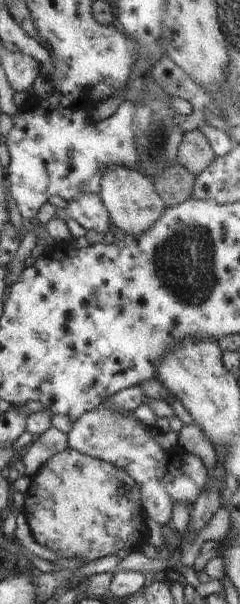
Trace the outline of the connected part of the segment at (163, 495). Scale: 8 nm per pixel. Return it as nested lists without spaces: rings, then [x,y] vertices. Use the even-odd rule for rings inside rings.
[[[100,406],[80,415],[67,437],[69,446],[74,450],[125,470],[140,489],[145,514],[162,526],[170,522],[176,502],[190,508],[190,502],[194,502],[203,489],[208,473],[197,456],[182,448],[174,446],[164,450],[144,430],[146,427],[135,417],[128,416],[128,411],[107,410]]]

